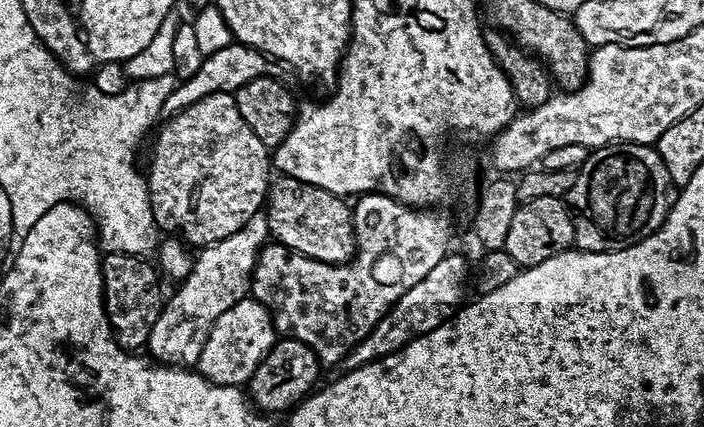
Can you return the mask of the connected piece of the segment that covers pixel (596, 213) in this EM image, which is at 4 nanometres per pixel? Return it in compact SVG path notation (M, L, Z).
M610 144L607 148L589 151L586 162L578 169L577 181L574 182L573 188L566 195L566 203L572 213L572 225L576 235L575 247L581 252L613 252L642 242L662 226L662 222L668 216L668 211L672 209L672 202L676 198L677 191L677 185L673 184L670 178L670 170L666 170L666 162L662 162L662 158L656 153L655 147L647 144Z

